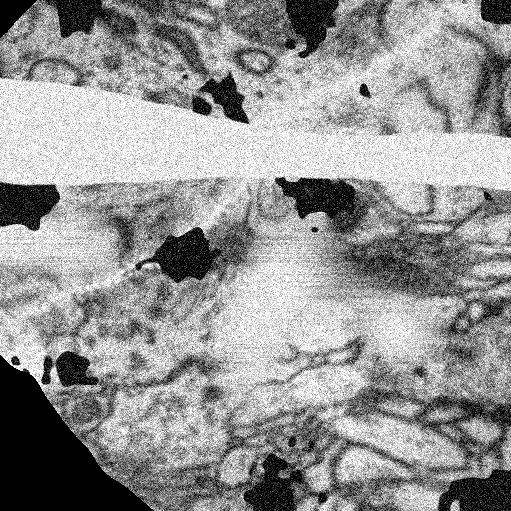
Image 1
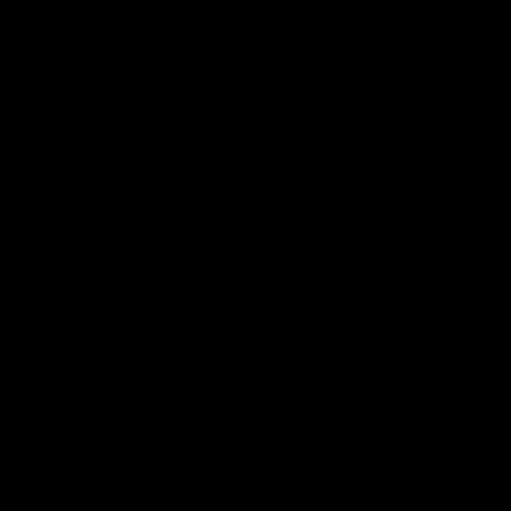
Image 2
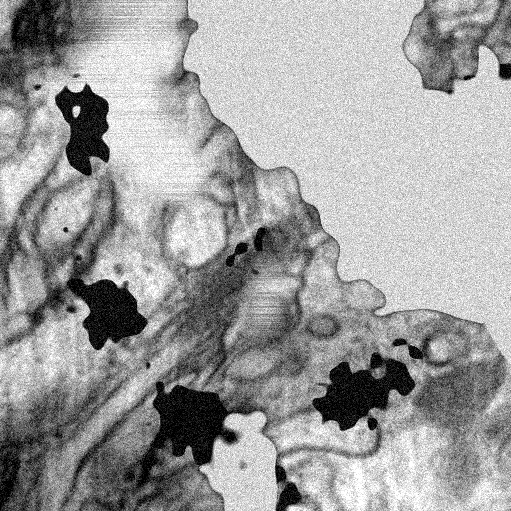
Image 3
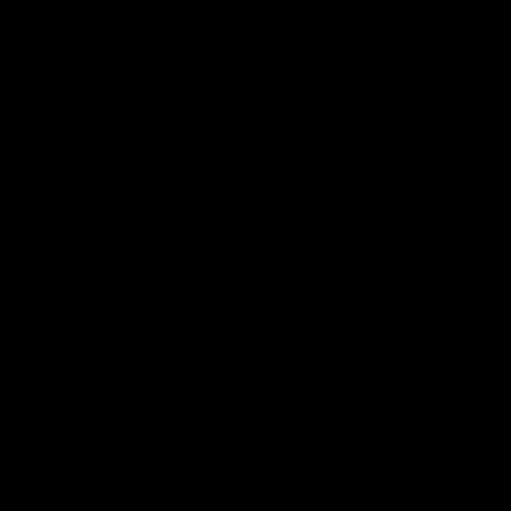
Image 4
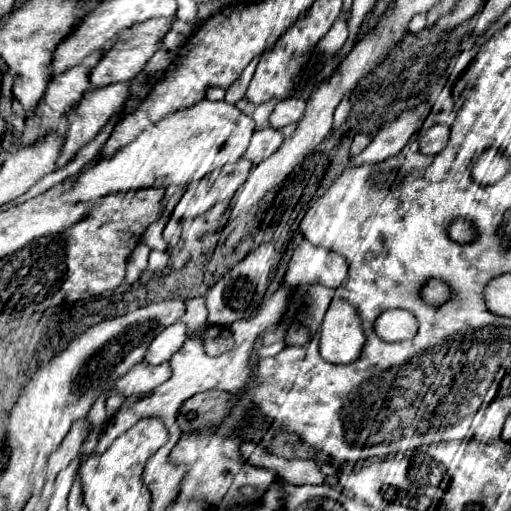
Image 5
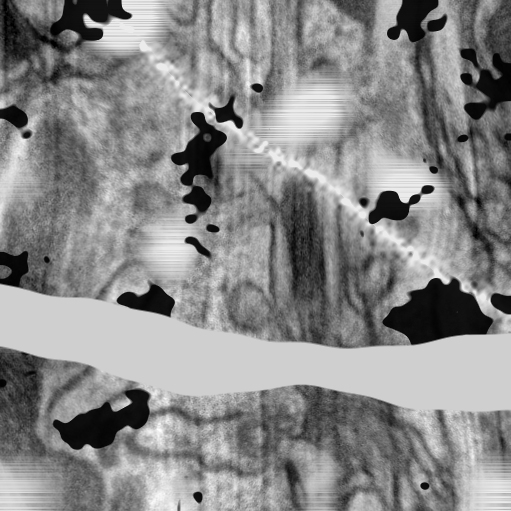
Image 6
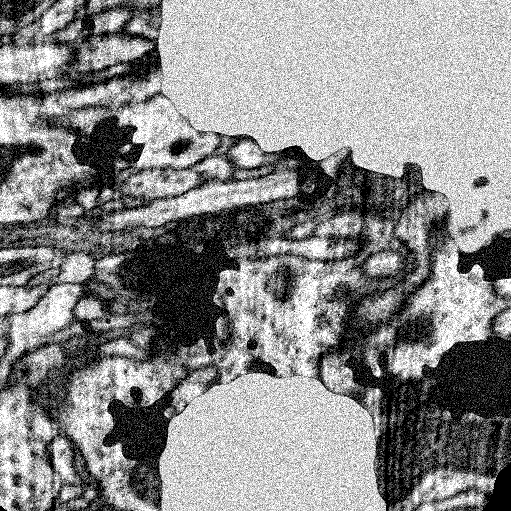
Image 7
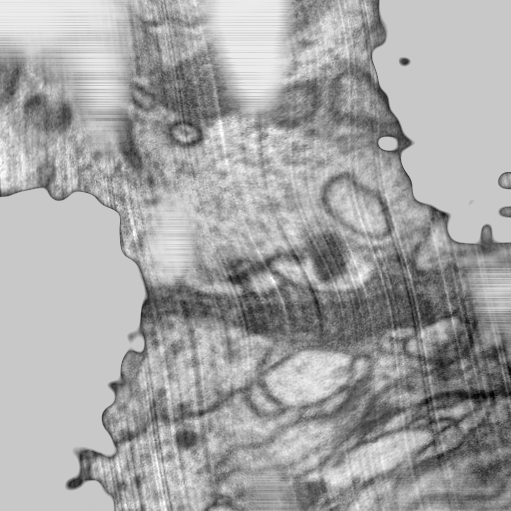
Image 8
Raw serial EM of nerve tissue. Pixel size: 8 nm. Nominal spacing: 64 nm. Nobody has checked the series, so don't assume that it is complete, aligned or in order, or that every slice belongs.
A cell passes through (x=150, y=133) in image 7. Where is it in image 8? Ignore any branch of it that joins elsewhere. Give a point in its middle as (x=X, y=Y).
(x=311, y=377)

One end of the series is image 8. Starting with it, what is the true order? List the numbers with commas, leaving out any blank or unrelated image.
8, 1, 3, 6, 7, 5

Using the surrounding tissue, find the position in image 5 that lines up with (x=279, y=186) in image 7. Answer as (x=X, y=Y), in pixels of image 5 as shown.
(x=314, y=125)

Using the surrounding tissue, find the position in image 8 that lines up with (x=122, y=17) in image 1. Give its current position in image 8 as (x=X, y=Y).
(x=56, y=101)

